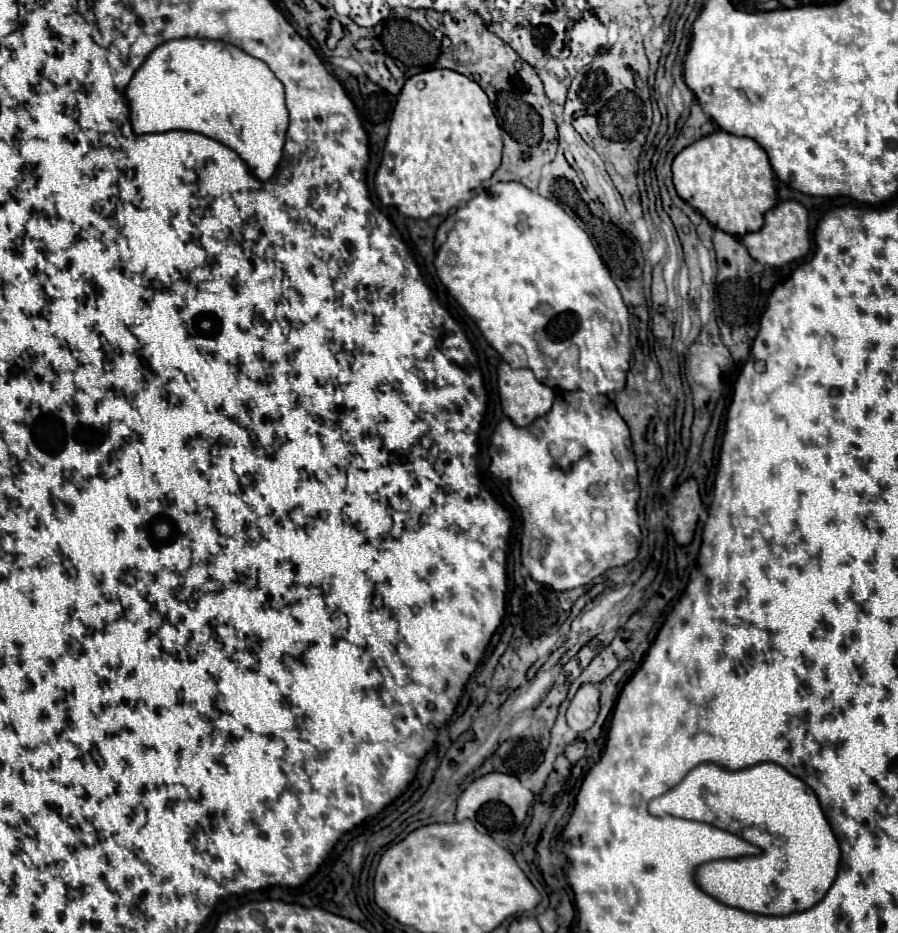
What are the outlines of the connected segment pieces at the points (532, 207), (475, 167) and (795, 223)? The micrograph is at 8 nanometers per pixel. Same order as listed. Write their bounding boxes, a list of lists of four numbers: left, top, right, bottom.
[[435,182,631,394],[375,68,503,218],[741,200,809,266]]

